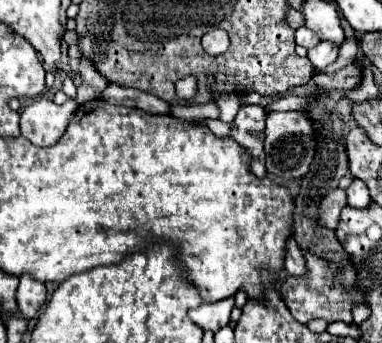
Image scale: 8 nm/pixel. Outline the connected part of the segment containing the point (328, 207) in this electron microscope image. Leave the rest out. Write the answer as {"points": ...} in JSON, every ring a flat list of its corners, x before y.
{"points":[[336,188,330,194,326,194,326,198,322,198,320,202,320,216,318,216,318,224,326,226,330,230,334,230,338,226,338,218,340,218,340,210,346,206,346,192]]}

